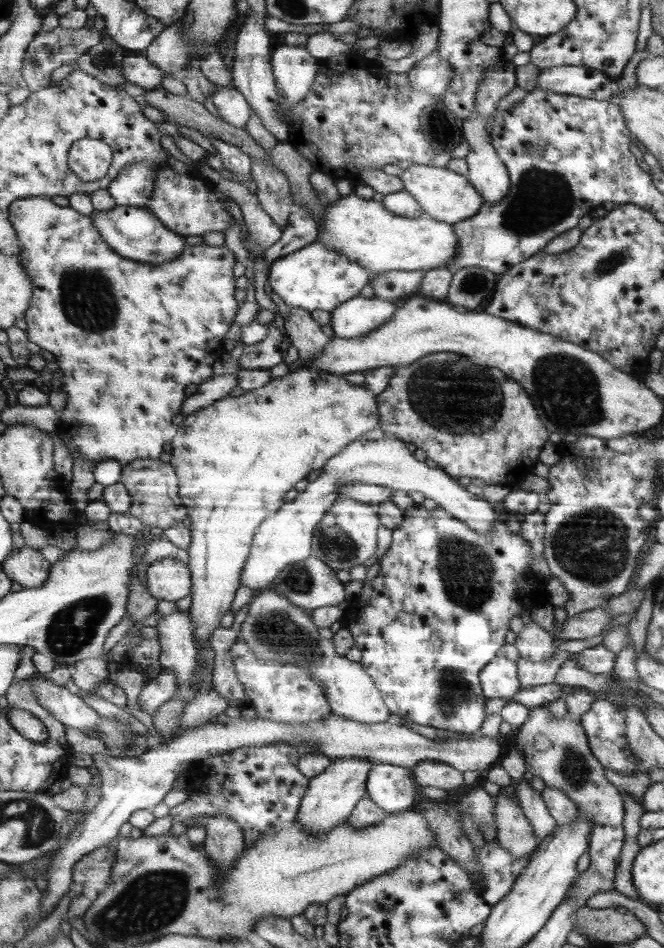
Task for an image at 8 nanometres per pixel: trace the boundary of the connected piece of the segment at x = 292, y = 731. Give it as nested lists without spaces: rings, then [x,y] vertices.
[[[333,713],[332,715],[323,717],[321,720],[316,720],[312,723],[282,723],[279,721],[269,720],[255,716],[254,719],[245,719],[240,717],[234,719],[225,724],[220,723],[207,723],[199,728],[193,730],[183,731],[172,740],[167,743],[152,745],[149,750],[144,752],[138,757],[114,757],[113,755],[106,755],[105,753],[96,754],[93,758],[93,763],[96,768],[100,771],[102,778],[102,795],[99,804],[95,806],[95,809],[84,818],[79,826],[74,830],[72,837],[62,843],[61,849],[52,858],[52,864],[50,864],[50,871],[47,874],[47,891],[44,894],[41,920],[47,918],[51,912],[53,912],[58,905],[61,897],[66,894],[71,888],[71,884],[74,882],[73,869],[75,864],[79,862],[86,854],[93,852],[100,846],[111,844],[117,841],[118,832],[121,830],[121,826],[125,822],[130,822],[130,818],[136,811],[139,810],[151,810],[157,804],[164,802],[165,796],[173,788],[175,780],[181,776],[185,768],[194,766],[198,761],[205,761],[215,755],[221,755],[231,753],[239,748],[244,747],[261,747],[269,746],[271,744],[277,744],[283,742],[292,746],[293,748],[313,748],[316,752],[328,756],[332,760],[339,760],[340,758],[364,758],[372,764],[394,764],[395,766],[403,766],[405,768],[415,768],[419,762],[423,760],[434,760],[437,762],[445,762],[450,764],[463,772],[469,772],[469,770],[485,770],[490,769],[493,765],[497,765],[500,762],[499,756],[501,754],[501,746],[504,744],[504,739],[501,735],[497,735],[491,739],[485,735],[476,735],[474,739],[462,739],[462,740],[431,740],[420,732],[414,731],[405,725],[393,724],[389,722],[377,723],[377,724],[365,724],[346,716]]]

